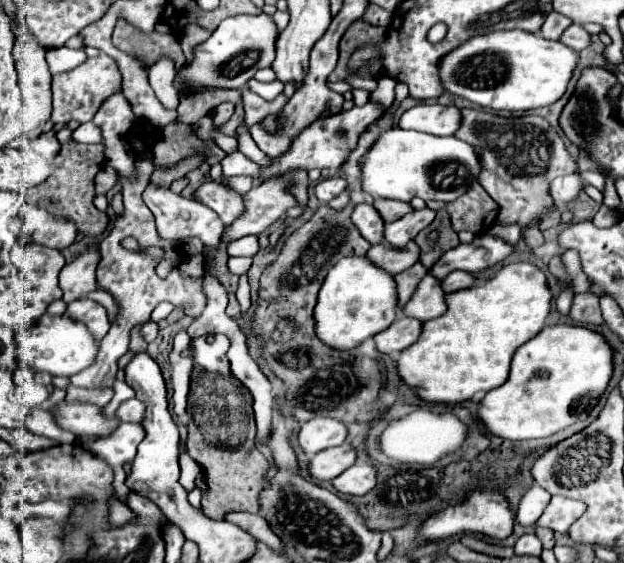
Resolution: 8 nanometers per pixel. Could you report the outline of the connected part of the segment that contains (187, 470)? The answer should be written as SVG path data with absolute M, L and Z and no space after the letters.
M183 449L181 455L179 455L179 467L181 467L181 479L179 479L179 483L187 491L191 491L195 487L195 477L201 473L201 467L189 457L187 449Z

